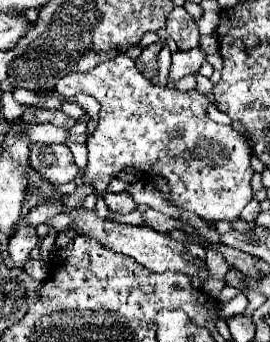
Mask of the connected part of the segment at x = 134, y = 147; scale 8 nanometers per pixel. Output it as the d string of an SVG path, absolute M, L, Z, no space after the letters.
M124 53L88 73L68 73L56 83L56 91L62 95L88 93L102 107L98 127L86 143L88 167L82 173L84 183L94 189L104 191L116 173L134 167L146 177L164 175L172 203L194 211L206 221L236 221L240 211L252 201L250 141L232 125L210 121L210 99L196 89L178 91L154 85Z

